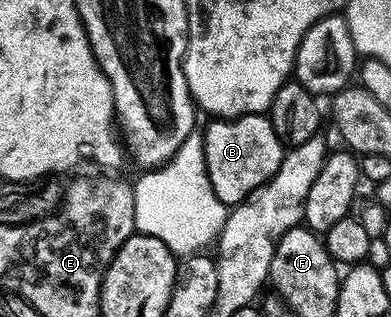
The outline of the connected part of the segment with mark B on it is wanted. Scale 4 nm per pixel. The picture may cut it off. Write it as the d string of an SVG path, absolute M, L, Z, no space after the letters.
M261 112L249 113L243 117L214 119L209 123L211 125L205 126L203 134L208 179L212 183L212 191L216 191L216 195L222 200L223 205L233 207L239 205L248 195L252 195L252 191L256 191L256 187L260 187L266 181L274 178L284 156L284 146L276 135L269 116L263 115Z

